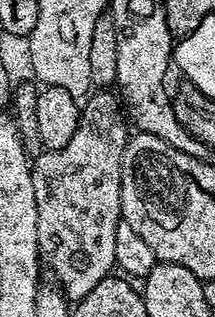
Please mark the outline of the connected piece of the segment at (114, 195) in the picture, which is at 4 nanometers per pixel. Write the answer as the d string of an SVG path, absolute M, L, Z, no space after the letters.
M105 89L90 94L81 108L75 137L63 149L44 150L31 163L37 210L37 253L70 301L87 297L99 281L110 278L115 267L115 229L123 222L121 166L131 127L120 98L109 94L113 93Z

